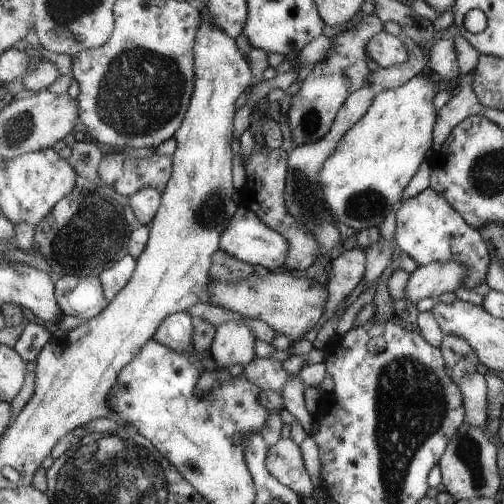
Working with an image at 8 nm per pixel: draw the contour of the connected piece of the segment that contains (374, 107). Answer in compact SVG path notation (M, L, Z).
M415 75L401 86L392 89L379 89L373 97L367 112L357 120L340 141L336 149L324 160L319 172L319 180L323 187L326 205L333 211L337 222L351 226L356 232L361 228L379 227L393 204L401 198L403 188L407 186L409 178L415 174L417 166L423 162L427 148L431 144L431 130L434 129L433 120L433 82L425 76Z

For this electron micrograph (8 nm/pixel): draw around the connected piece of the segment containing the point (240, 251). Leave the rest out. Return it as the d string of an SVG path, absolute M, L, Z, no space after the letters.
M245 200L239 204L228 228L221 233L218 248L241 262L250 263L252 266L259 264L270 271L283 266L287 258L288 242L279 232L261 222L261 219L258 219L254 211L247 206Z

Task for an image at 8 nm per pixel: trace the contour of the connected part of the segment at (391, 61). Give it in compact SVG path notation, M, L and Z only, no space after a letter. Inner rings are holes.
M383 29L365 43L364 50L365 55L376 62L379 68L400 65L408 57L402 38L393 36Z

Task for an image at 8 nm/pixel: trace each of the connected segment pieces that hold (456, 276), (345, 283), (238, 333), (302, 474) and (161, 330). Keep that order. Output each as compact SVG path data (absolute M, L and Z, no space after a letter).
M455 259L417 265L408 274L403 300L407 308L421 298L436 300L440 294L461 288L466 268Z
M351 246L351 249L347 249L335 260L330 261L331 269L326 275L324 284L328 298L327 304L323 306L323 320L328 320L334 314L335 306L344 300L361 280L365 263L364 252L356 246Z
M232 320L217 326L211 344L213 361L217 367L223 369L233 364L245 366L255 356L253 343L256 339L252 330L240 320Z
M290 438L279 439L267 447L265 455L267 472L300 497L311 496L313 483L305 470L300 447Z
M187 311L170 314L156 328L155 340L172 351L192 353L192 318Z

